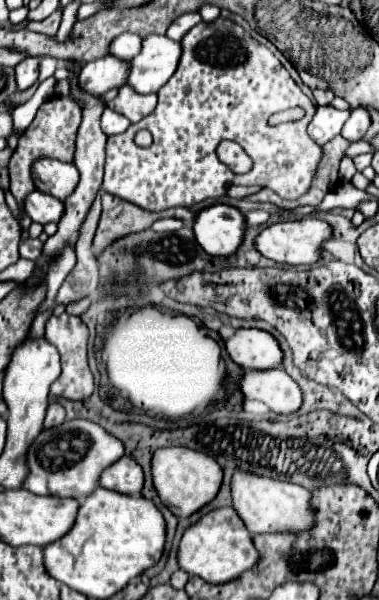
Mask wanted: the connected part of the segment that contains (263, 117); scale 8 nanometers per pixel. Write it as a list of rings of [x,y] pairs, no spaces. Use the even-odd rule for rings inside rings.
[[[220,16],[220,18],[216,18],[214,22],[200,22],[200,24],[196,24],[196,28],[188,30],[188,32],[184,34],[184,40],[180,40],[182,56],[180,56],[178,72],[176,72],[176,74],[172,76],[172,80],[158,92],[158,106],[154,108],[154,112],[152,112],[150,116],[146,116],[144,120],[140,120],[140,122],[136,122],[136,124],[130,124],[130,128],[128,128],[126,132],[108,138],[108,144],[106,144],[106,174],[104,174],[104,184],[102,184],[102,188],[104,188],[106,192],[110,192],[110,194],[114,194],[114,196],[118,196],[118,198],[124,198],[124,200],[128,200],[128,202],[132,202],[132,204],[136,204],[136,206],[140,206],[140,208],[144,208],[144,210],[166,210],[166,208],[172,208],[172,206],[186,206],[186,208],[188,208],[188,206],[196,206],[196,204],[202,204],[202,202],[208,202],[208,200],[218,200],[218,198],[224,198],[226,192],[228,192],[228,188],[234,186],[234,184],[240,184],[240,186],[258,184],[258,186],[262,186],[262,188],[272,188],[278,196],[290,198],[290,200],[300,198],[302,194],[308,192],[310,182],[312,182],[314,172],[316,172],[316,166],[318,166],[318,162],[320,162],[320,158],[322,158],[322,148],[320,148],[316,142],[312,142],[312,138],[310,138],[308,132],[306,132],[306,128],[308,128],[308,124],[310,124],[310,120],[312,120],[312,116],[314,116],[314,112],[316,112],[316,106],[314,106],[312,100],[296,86],[296,82],[294,82],[292,76],[288,74],[288,70],[280,64],[280,60],[278,60],[266,46],[262,46],[262,44],[258,44],[254,38],[250,38],[250,36],[242,30],[242,26],[234,28],[234,30],[230,30],[230,32],[226,30],[226,36],[224,36],[224,34],[222,34],[222,28],[224,28],[224,26],[238,26],[238,24],[234,24],[232,20],[226,20],[226,18]],[[296,106],[300,106],[300,108],[306,110],[306,118],[302,118],[300,122],[286,122],[286,124],[280,124],[280,126],[268,126],[268,118],[270,118],[272,114],[276,114],[278,108],[296,108]],[[142,128],[146,128],[146,130],[152,134],[152,138],[154,138],[152,146],[148,146],[148,148],[140,148],[140,146],[134,142],[136,132],[142,130]],[[222,140],[234,140],[234,142],[238,142],[238,144],[244,148],[244,152],[254,160],[254,168],[252,168],[248,174],[234,174],[226,164],[222,164],[222,162],[218,160],[216,148],[218,148],[218,144],[220,144]]]

